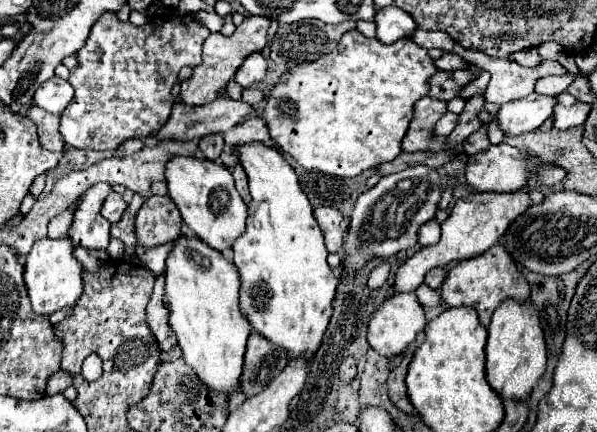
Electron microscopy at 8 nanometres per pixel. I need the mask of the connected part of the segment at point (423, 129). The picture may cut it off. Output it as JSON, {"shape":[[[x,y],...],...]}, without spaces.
{"shape":[[[421,97],[415,101],[413,107],[413,119],[409,123],[409,129],[401,141],[401,149],[407,153],[425,151],[429,147],[431,129],[437,123],[437,119],[447,111],[447,105],[433,97]]]}

